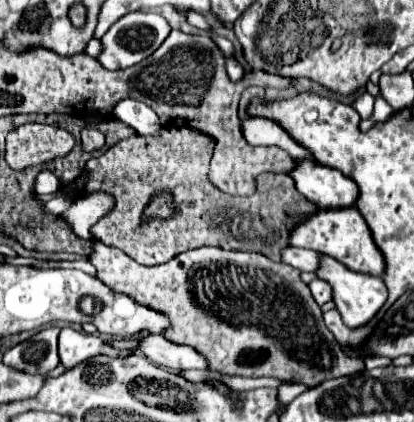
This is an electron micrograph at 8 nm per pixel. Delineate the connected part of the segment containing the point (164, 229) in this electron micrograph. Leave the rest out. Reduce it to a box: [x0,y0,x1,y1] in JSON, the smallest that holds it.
[82,127,316,265]

